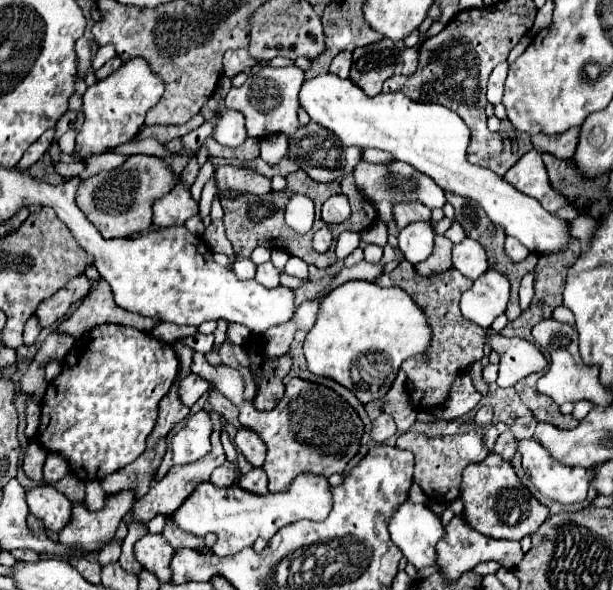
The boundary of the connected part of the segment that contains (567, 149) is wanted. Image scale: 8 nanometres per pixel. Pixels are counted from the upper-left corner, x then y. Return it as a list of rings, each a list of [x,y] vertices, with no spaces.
[[[577,126],[575,130],[567,130],[567,134],[553,134],[551,138],[547,138],[545,134],[535,134],[531,136],[531,142],[539,152],[549,152],[557,158],[571,158],[577,150],[579,130],[581,126]]]

